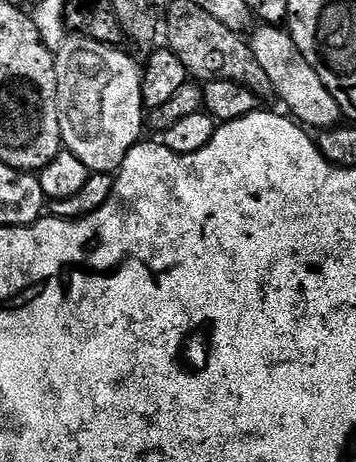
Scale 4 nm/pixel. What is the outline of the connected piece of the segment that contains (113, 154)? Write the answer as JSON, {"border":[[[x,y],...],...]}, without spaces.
{"border":[[[78,33],[66,37],[62,46],[55,51],[55,97],[61,112],[61,141],[64,149],[79,156],[79,160],[83,160],[83,164],[87,164],[89,171],[95,174],[113,174],[120,170],[130,148],[142,141],[141,126],[143,130],[147,122],[147,107],[141,99],[142,67],[136,62],[136,57],[128,58],[123,51],[124,49],[114,48],[106,42],[96,42]]]}

